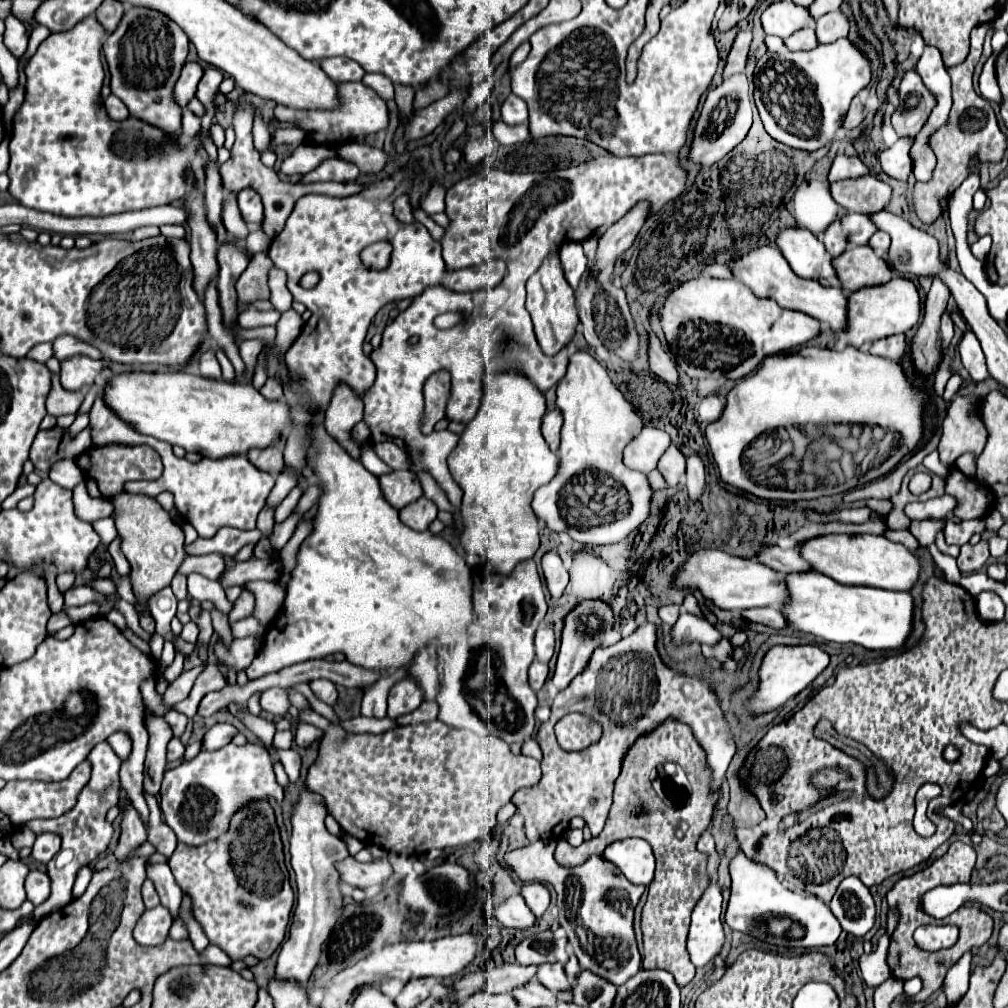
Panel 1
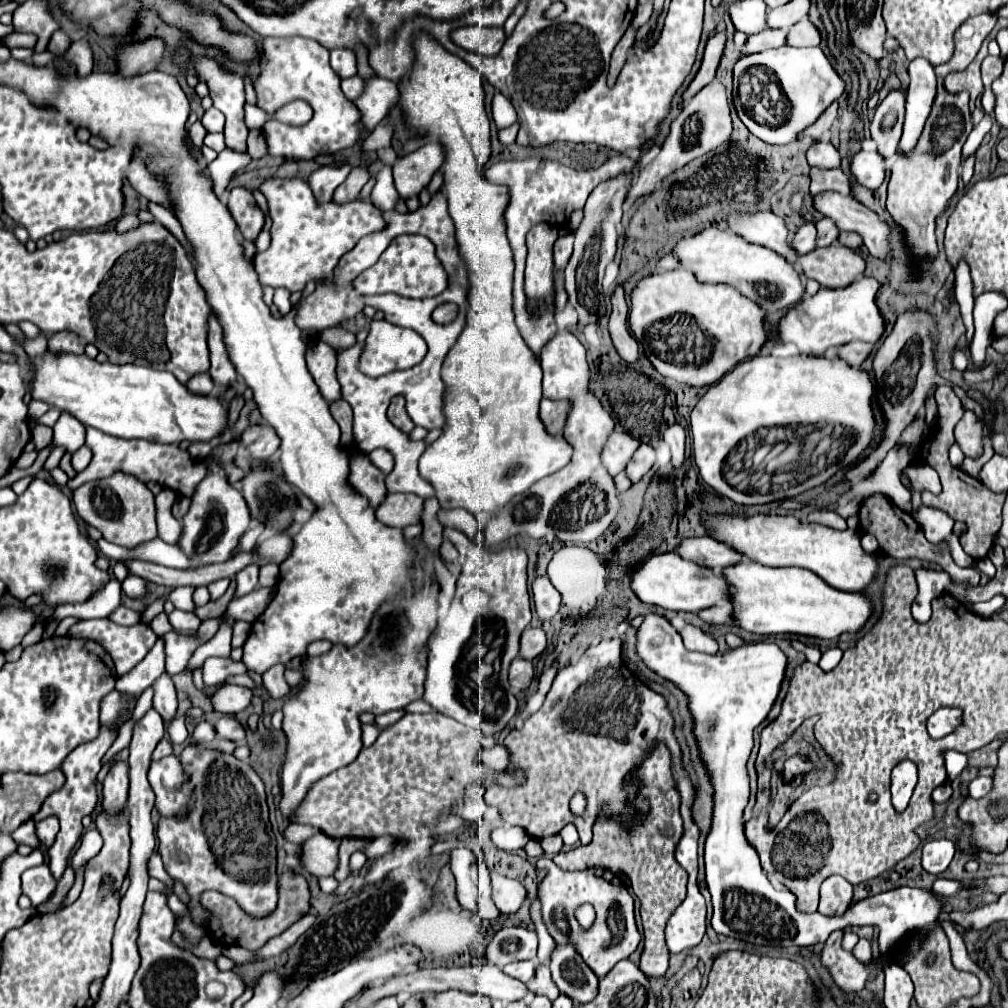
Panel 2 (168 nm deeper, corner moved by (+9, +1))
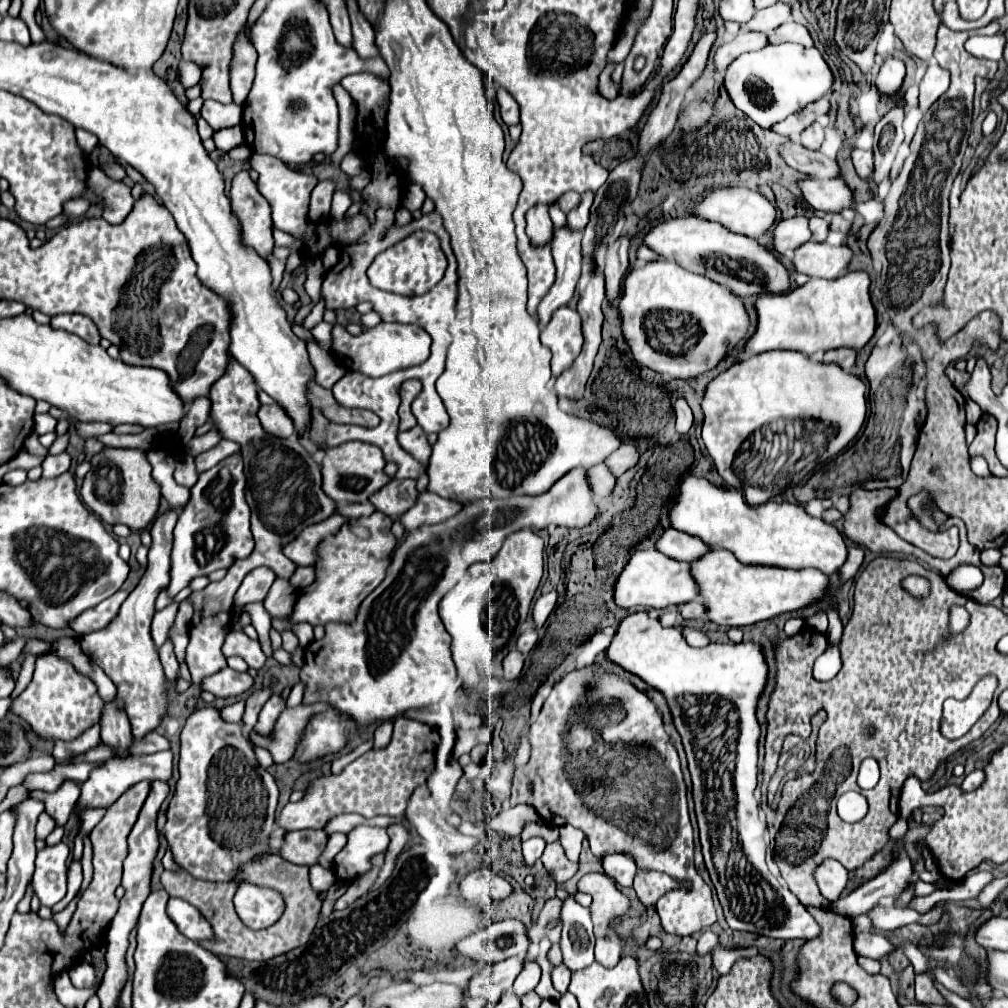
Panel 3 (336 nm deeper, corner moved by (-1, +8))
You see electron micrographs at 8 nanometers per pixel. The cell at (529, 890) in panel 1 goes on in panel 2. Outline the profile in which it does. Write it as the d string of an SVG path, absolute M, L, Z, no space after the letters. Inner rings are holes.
M489 871L489 877L493 889L493 903L499 909L499 913L515 913L527 897L525 887L519 881L507 879L495 871Z

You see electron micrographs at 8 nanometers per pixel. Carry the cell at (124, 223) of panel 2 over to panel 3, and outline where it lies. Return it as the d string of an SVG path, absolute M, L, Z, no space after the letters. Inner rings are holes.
M91 166L89 186L93 186L93 190L97 190L97 194L101 194L101 198L105 198L103 218L109 224L121 224L135 206L135 200L131 196L129 186L125 186L123 182L111 180L97 166Z

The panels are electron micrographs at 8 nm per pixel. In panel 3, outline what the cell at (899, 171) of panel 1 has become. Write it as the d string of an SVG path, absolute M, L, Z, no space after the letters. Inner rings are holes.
M855 148L853 150L853 164L855 164L855 170L861 178L869 180L871 174L873 174L873 150L861 150L861 148Z

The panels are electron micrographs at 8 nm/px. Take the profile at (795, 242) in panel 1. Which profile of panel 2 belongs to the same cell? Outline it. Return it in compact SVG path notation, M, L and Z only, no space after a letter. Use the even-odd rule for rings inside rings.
M755 211L755 213L729 213L727 225L733 233L743 237L753 245L761 245L767 249L777 251L785 259L793 261L799 257L789 247L789 231L785 221L771 211Z

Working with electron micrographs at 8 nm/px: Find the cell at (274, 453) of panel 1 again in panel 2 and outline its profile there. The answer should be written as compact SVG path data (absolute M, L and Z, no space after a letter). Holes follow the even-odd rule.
M263 423L263 425L249 425L243 435L241 441L245 443L245 447L251 451L255 461L263 461L269 459L277 453L279 449L279 437L277 433L271 429L271 425Z

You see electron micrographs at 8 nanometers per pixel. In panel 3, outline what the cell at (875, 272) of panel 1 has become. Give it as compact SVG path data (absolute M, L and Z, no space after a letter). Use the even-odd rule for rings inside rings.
M805 242L805 246L799 246L793 258L795 270L801 274L807 274L809 278L825 278L825 280L837 280L845 274L849 268L849 262L853 260L853 250L849 246L831 246L827 242Z

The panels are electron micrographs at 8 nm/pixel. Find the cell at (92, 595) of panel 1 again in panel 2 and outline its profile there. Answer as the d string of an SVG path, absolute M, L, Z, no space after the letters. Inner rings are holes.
M113 577L89 601L85 601L81 605L61 605L61 607L57 607L53 611L53 615L47 618L45 624L48 624L52 619L63 619L63 617L81 617L81 619L105 617L115 607L119 607L119 595L121 595L121 583Z

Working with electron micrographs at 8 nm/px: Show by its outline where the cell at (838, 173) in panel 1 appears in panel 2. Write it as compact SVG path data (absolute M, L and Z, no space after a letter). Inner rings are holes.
M827 141L827 143L813 143L809 149L807 149L807 163L809 165L815 165L815 167L821 167L821 169L831 169L831 167L839 167L841 161L839 161L839 153L837 149Z

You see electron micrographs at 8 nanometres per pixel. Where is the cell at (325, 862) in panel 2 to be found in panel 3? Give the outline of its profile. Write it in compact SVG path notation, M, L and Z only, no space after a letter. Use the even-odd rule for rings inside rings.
M325 830L287 832L285 846L281 848L281 856L293 864L305 864L305 866L319 864L319 858L325 852L327 840L329 840L329 834Z

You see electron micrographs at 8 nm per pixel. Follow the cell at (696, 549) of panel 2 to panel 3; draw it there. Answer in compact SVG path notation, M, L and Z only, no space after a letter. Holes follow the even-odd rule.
M667 528L655 548L681 562L695 562L713 550L707 542L701 542L701 538L695 538L693 534L685 534L675 528Z

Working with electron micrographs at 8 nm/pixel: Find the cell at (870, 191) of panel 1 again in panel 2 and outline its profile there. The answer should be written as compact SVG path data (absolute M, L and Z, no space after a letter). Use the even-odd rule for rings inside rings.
M811 167L809 169L809 177L811 177L811 193L817 195L821 191L839 191L843 195L851 195L851 185L849 185L849 177L841 171L841 169L819 169L819 167Z

